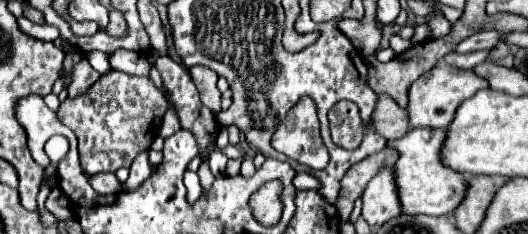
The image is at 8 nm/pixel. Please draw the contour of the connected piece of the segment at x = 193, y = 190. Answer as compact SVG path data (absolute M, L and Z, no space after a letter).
M185 172L185 188L187 188L187 202L195 204L201 196L201 184L195 172Z

